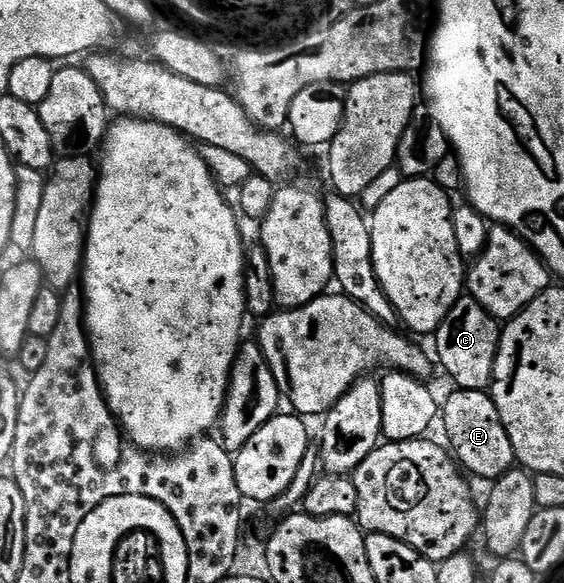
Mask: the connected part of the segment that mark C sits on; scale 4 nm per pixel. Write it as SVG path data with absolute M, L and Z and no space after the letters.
M469 295L461 297L448 311L444 323L440 323L432 341L438 348L438 361L442 369L460 389L489 390L494 379L494 360L498 354L498 341L502 329L494 316L482 304Z

